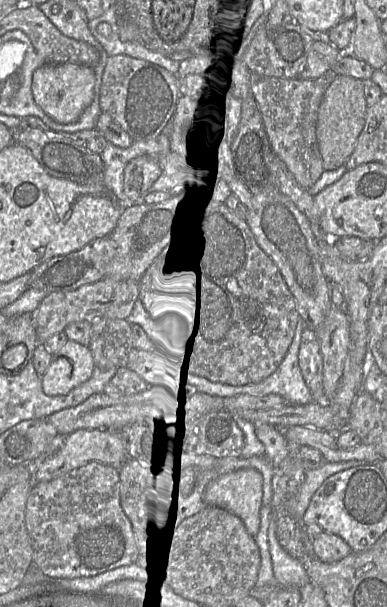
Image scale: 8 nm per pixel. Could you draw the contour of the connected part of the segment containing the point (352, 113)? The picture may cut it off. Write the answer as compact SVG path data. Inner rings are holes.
M337 75L325 91L316 125L316 138L324 170L339 168L352 154L365 123L367 109L365 90L368 82L370 81Z

